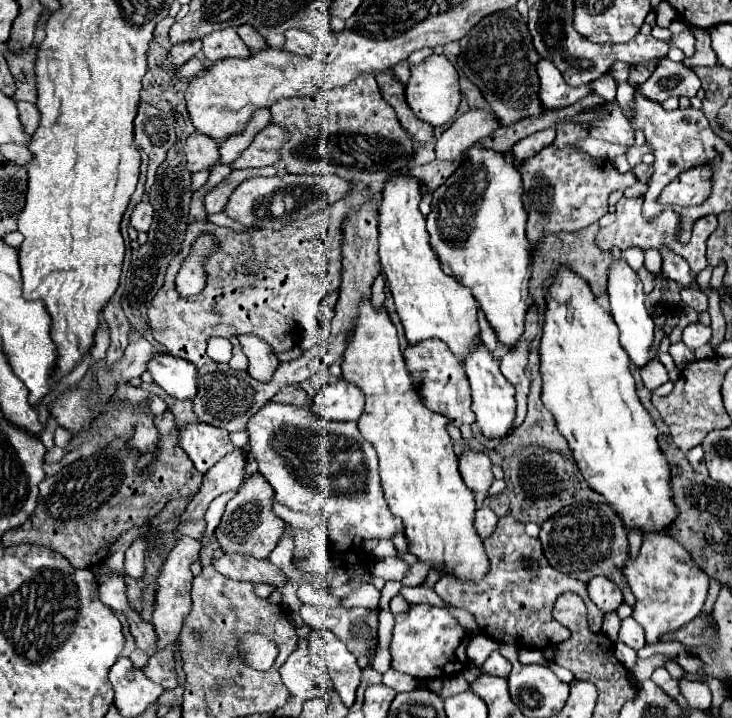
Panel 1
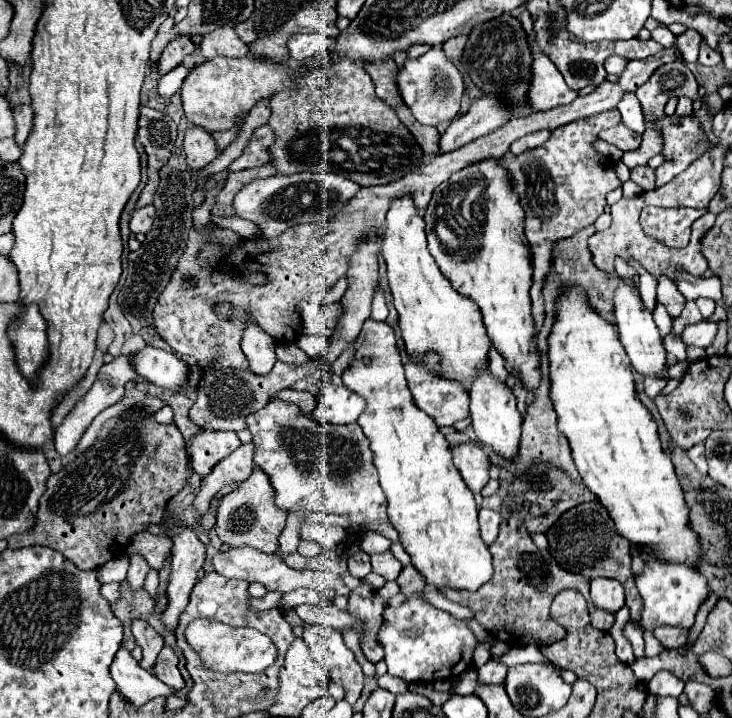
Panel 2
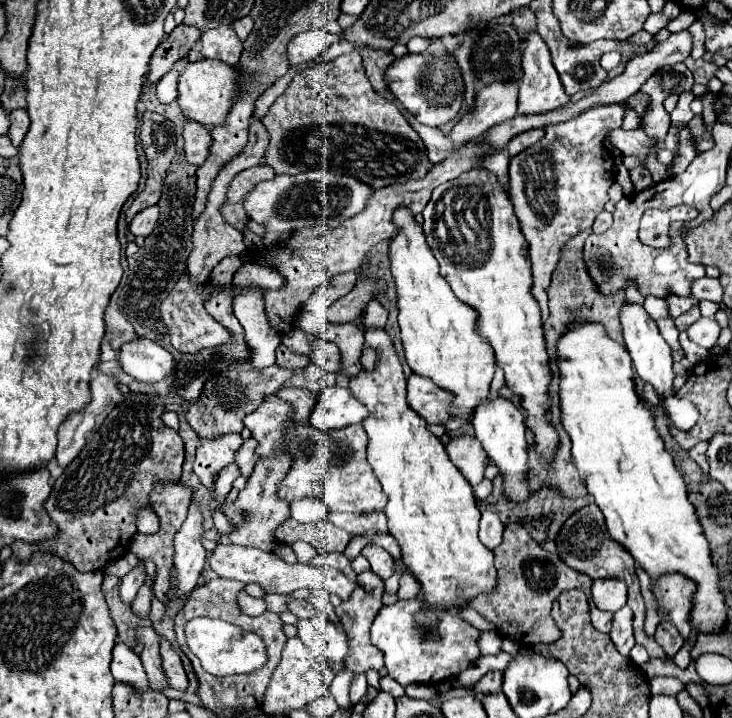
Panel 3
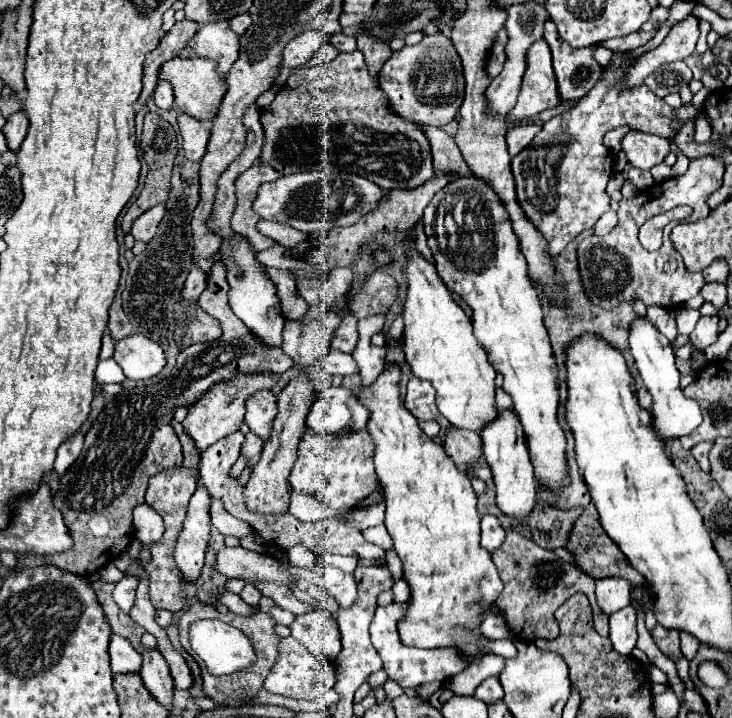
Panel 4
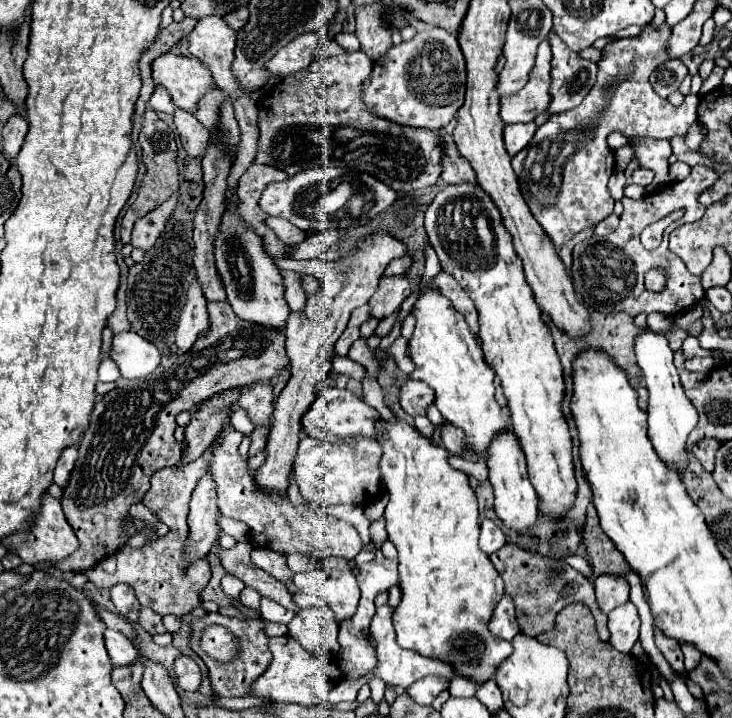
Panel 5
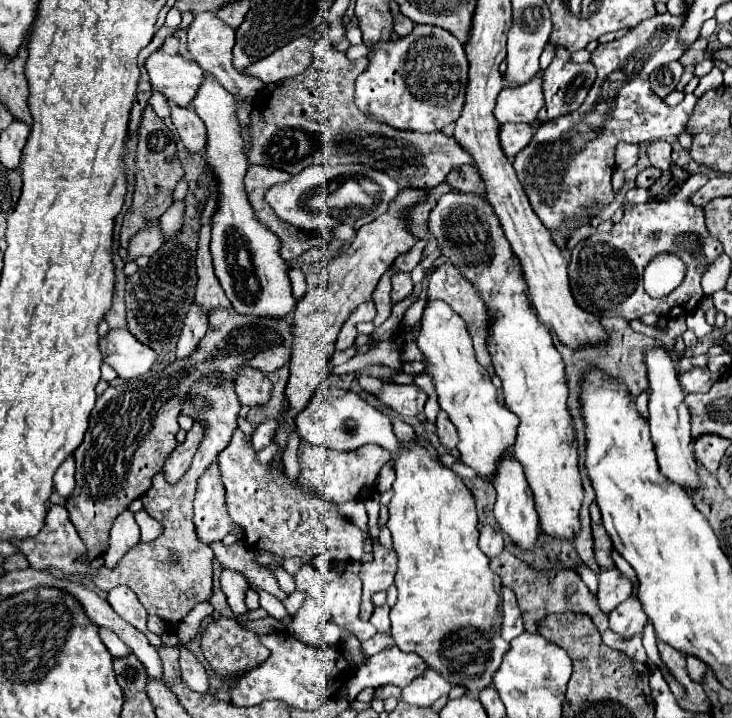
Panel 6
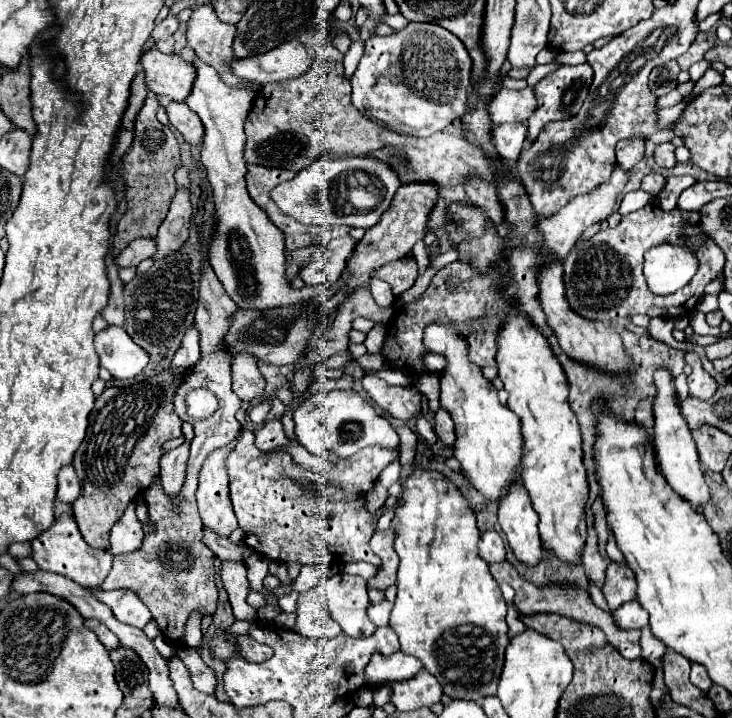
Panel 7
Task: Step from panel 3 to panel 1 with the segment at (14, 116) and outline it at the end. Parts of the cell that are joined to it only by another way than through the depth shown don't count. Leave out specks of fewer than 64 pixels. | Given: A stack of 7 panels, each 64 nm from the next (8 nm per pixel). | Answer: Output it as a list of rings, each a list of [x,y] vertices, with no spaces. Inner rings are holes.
[[[18,102],[18,112],[20,112],[20,120],[22,120],[26,132],[34,134],[38,124],[40,124],[40,112],[38,112],[36,104],[32,104],[32,102]]]

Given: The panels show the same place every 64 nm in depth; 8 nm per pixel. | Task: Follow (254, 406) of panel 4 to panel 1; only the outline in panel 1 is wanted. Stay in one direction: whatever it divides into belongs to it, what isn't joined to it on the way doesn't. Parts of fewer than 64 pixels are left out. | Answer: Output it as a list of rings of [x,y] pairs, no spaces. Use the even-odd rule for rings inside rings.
[[[268,402],[248,420],[248,434],[260,474],[274,488],[278,502],[308,516],[322,514],[328,524],[328,538],[332,544],[342,544],[342,536],[352,536],[352,550],[356,548],[356,552],[360,552],[364,542],[370,538],[392,540],[396,534],[404,534],[404,524],[400,524],[398,516],[392,516],[384,500],[374,448],[362,438],[356,422],[328,422],[320,420],[320,416],[308,408]]]

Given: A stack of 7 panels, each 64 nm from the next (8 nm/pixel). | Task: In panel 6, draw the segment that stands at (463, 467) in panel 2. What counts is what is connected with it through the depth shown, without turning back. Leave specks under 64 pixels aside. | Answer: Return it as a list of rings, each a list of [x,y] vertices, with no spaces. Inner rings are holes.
[[[440,410],[440,414],[438,414],[438,438],[440,438],[440,442],[442,442],[442,446],[444,448],[448,448],[448,450],[454,450],[456,448],[456,444],[460,442],[460,438],[456,436],[456,428],[452,428],[452,422],[448,420],[448,416],[444,416],[446,412],[442,412]]]

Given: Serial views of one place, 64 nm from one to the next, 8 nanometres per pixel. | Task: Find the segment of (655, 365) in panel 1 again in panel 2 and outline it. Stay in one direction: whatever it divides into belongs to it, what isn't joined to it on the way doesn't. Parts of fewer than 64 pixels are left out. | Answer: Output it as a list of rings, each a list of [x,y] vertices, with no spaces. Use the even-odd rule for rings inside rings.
[[[648,376],[648,378],[644,378],[644,392],[646,392],[650,398],[654,398],[656,394],[660,394],[660,390],[666,386],[666,382],[668,382],[666,376],[664,376],[664,380],[656,380],[656,376],[654,376],[654,378]]]

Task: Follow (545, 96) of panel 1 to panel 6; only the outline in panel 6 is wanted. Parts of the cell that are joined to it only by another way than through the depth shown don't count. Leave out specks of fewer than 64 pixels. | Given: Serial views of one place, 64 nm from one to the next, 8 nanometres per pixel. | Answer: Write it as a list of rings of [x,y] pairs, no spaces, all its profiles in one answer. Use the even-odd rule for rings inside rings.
[[[548,42],[540,56],[540,70],[536,78],[520,88],[504,88],[498,94],[498,104],[494,108],[494,116],[500,124],[504,122],[534,122],[540,108],[544,106],[544,90],[542,90],[542,76],[548,64],[554,58],[554,46]]]

